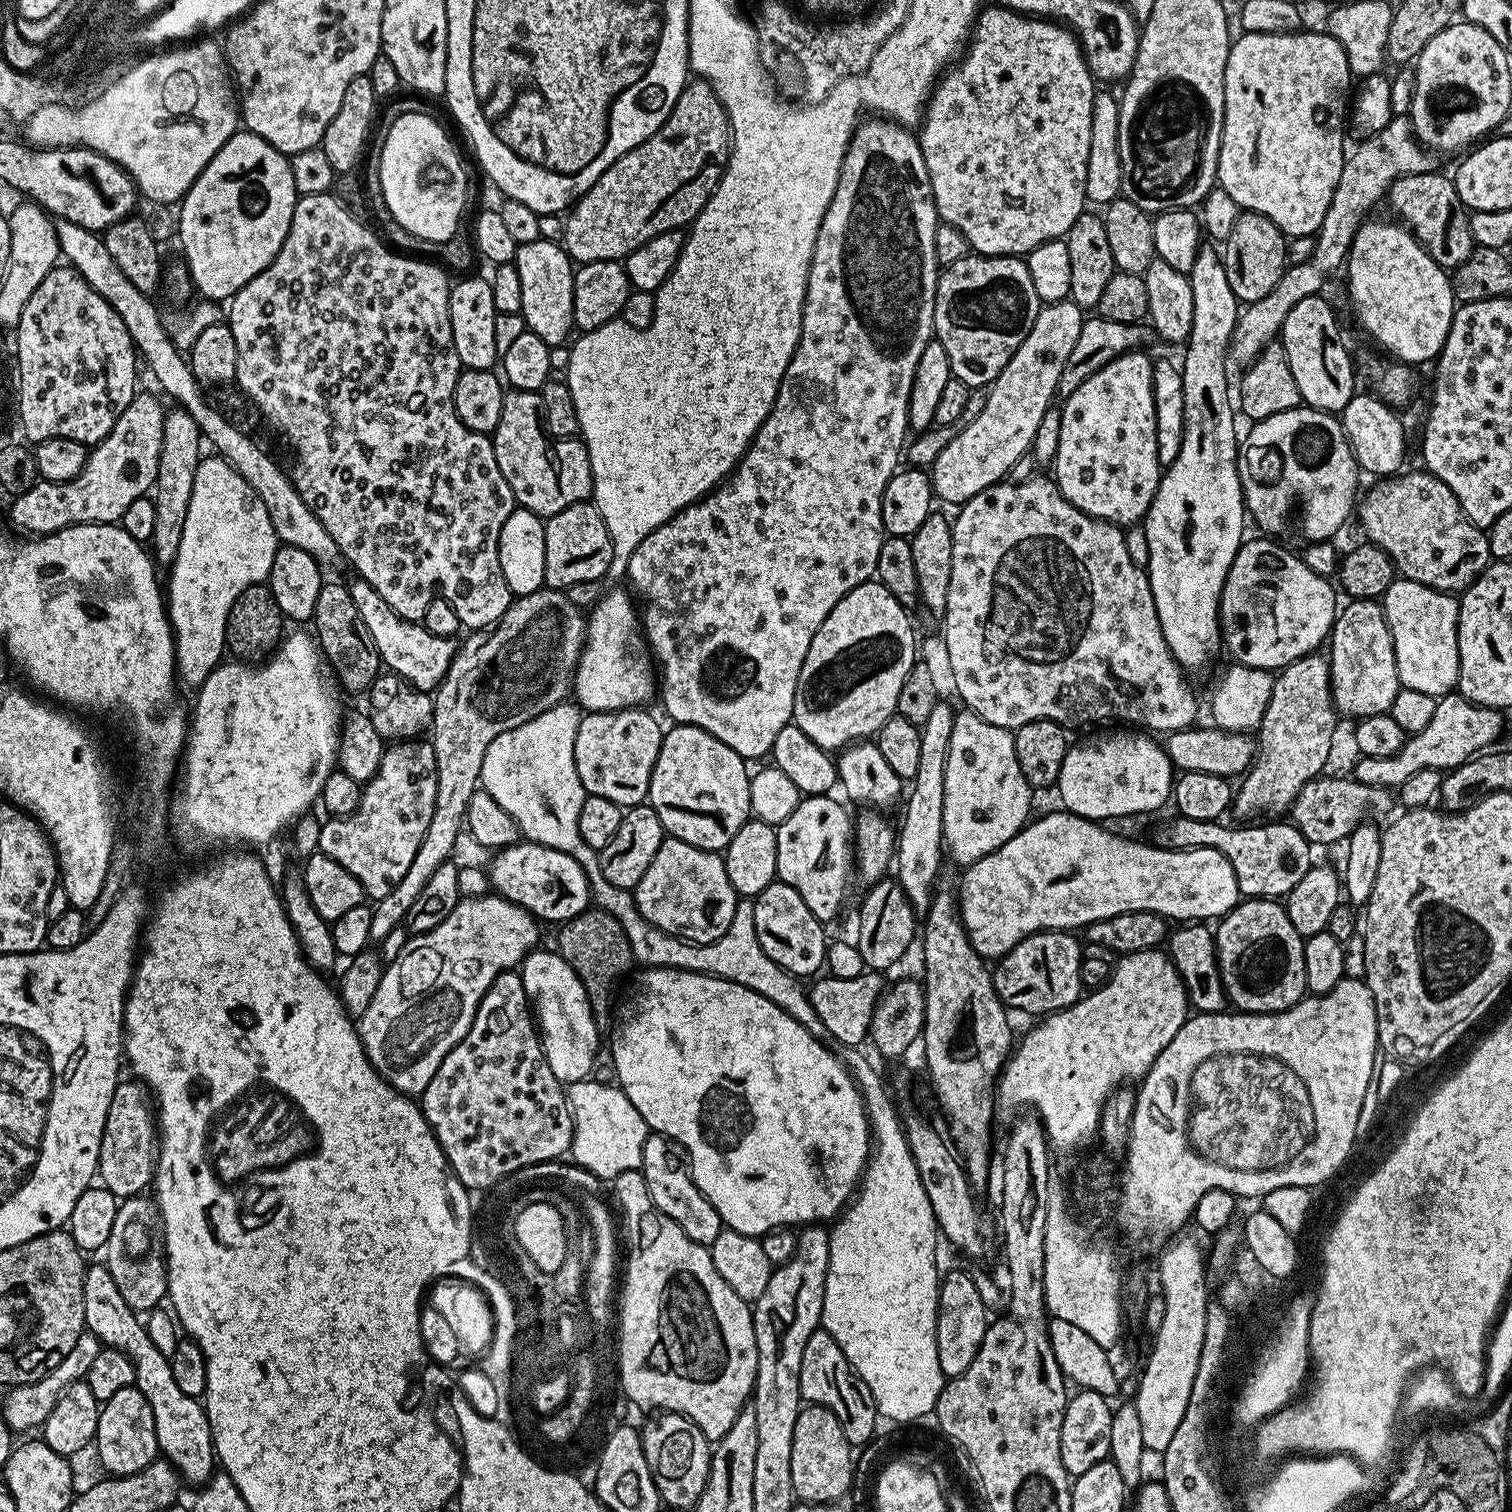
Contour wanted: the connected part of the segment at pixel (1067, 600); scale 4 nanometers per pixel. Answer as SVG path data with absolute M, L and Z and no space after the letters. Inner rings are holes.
M1040 474L1033 475L1031 479L1020 483L1001 482L992 484L986 490L982 490L978 494L974 494L974 498L967 500L965 504L959 505L957 516L952 520L952 537L954 538L954 563L950 569L950 594L946 594L946 610L942 617L944 630L942 637L946 642L947 653L950 654L951 669L954 670L954 681L956 685L957 697L964 699L963 707L967 711L976 713L986 722L990 722L999 728L1015 730L1021 728L1026 722L1034 722L1035 720L1054 720L1061 726L1069 726L1068 724L1100 724L1103 720L1125 720L1125 725L1139 726L1141 729L1147 730L1149 733L1169 734L1184 729L1189 729L1197 723L1196 720L1196 696L1192 693L1192 688L1188 685L1185 669L1181 668L1178 661L1174 658L1174 654L1170 650L1170 646L1166 646L1166 638L1162 634L1162 626L1158 622L1158 610L1154 606L1154 594L1150 590L1150 582L1148 581L1148 573L1141 565L1134 562L1134 558L1130 558L1130 550L1126 550L1126 538L1124 537L1125 529L1118 524L1112 524L1108 520L1094 520L1091 516L1085 514L1082 510L1078 510L1072 503L1060 492L1060 487L1056 484L1055 479L1048 478L1043 480Z

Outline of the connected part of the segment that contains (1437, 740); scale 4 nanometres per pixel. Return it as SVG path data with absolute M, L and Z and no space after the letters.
M1459 694L1441 696L1436 701L1434 718L1430 718L1430 723L1424 729L1411 733L1396 755L1386 758L1360 756L1354 779L1366 786L1396 790L1402 782L1406 782L1406 778L1410 778L1410 774L1418 774L1418 770L1457 768L1473 756L1483 753L1489 746L1495 745L1492 743L1499 738L1504 728L1504 720L1500 716L1503 715L1497 709L1482 708Z

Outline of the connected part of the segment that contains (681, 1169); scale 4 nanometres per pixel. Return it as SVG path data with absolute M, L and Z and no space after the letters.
M652 1132L646 1138L642 1150L641 1169L646 1178L648 1193L657 1210L673 1220L684 1231L686 1238L705 1246L712 1245L714 1238L718 1238L722 1230L720 1215L692 1180L688 1151L669 1136Z

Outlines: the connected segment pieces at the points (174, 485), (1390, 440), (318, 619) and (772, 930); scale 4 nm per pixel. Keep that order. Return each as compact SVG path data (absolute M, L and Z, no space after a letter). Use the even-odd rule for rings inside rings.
M179 406L165 411L164 429L162 430L162 454L158 458L158 474L154 485L154 534L150 541L150 552L155 563L160 566L171 566L178 554L178 542L182 542L182 526L186 526L186 510L190 510L190 494L194 490L194 474L202 459L200 444L202 435L197 422L186 409Z
M1353 395L1352 400L1344 408L1344 433L1350 442L1357 465L1363 471L1365 468L1370 475L1376 476L1372 478L1391 478L1405 467L1404 451L1408 448L1408 440L1404 437L1404 424L1396 417L1397 409L1383 402L1378 395L1360 395Z
M321 583L318 602L314 606L315 639L320 645L323 655L332 663L336 671L335 679L345 684L352 692L363 693L368 690L377 676L382 672L380 655L374 646L374 638L370 638L370 630L366 630L366 622L362 622L362 614L358 614L358 606L354 606L354 598L349 585Z
M773 882L755 897L754 930L758 930L758 942L762 950L766 950L768 957L778 962L778 966L785 968L791 976L805 978L804 976L813 975L812 977L815 977L825 967L824 928L822 921L814 918L814 914L810 914L810 906L802 902L802 894L798 894L794 886Z

